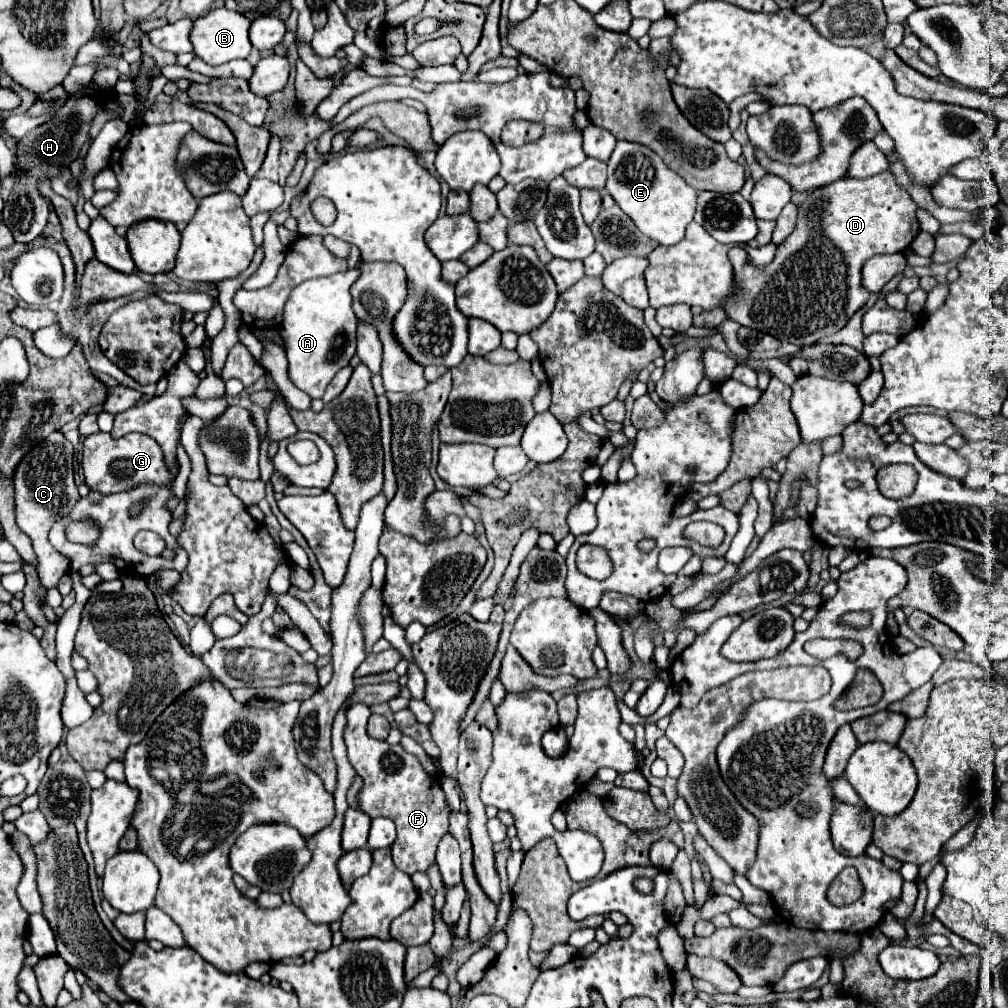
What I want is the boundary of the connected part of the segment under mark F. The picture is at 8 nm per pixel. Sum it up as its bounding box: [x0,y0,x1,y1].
[345,703,449,875]

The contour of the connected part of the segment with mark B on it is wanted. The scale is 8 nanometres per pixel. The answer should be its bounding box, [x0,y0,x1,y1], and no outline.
[191,9,251,65]

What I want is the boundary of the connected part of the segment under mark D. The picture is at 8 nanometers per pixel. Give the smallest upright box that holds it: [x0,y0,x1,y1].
[723,171,919,345]

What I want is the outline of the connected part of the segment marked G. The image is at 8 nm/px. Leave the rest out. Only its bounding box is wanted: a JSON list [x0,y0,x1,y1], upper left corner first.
[81,433,173,495]

